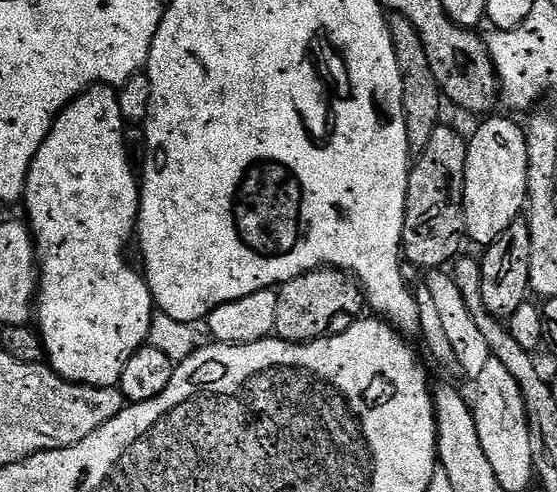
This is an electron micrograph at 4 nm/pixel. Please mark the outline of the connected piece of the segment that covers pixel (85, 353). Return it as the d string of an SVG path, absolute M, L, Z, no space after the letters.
M93 85L87 87L82 94L64 106L63 113L54 121L52 131L42 141L42 149L34 157L26 177L26 189L22 200L22 207L28 210L27 226L30 228L36 244L38 258L38 300L34 313L38 324L40 340L44 342L46 362L52 370L57 371L68 383L80 383L83 387L115 387L122 377L122 369L126 369L126 361L134 357L134 353L148 343L151 321L154 314L152 294L143 274L128 264L124 250L128 242L133 242L134 232L140 218L140 183L138 175L132 172L133 160L124 144L124 128L126 121L122 117L122 109L118 105L118 91L112 85Z

